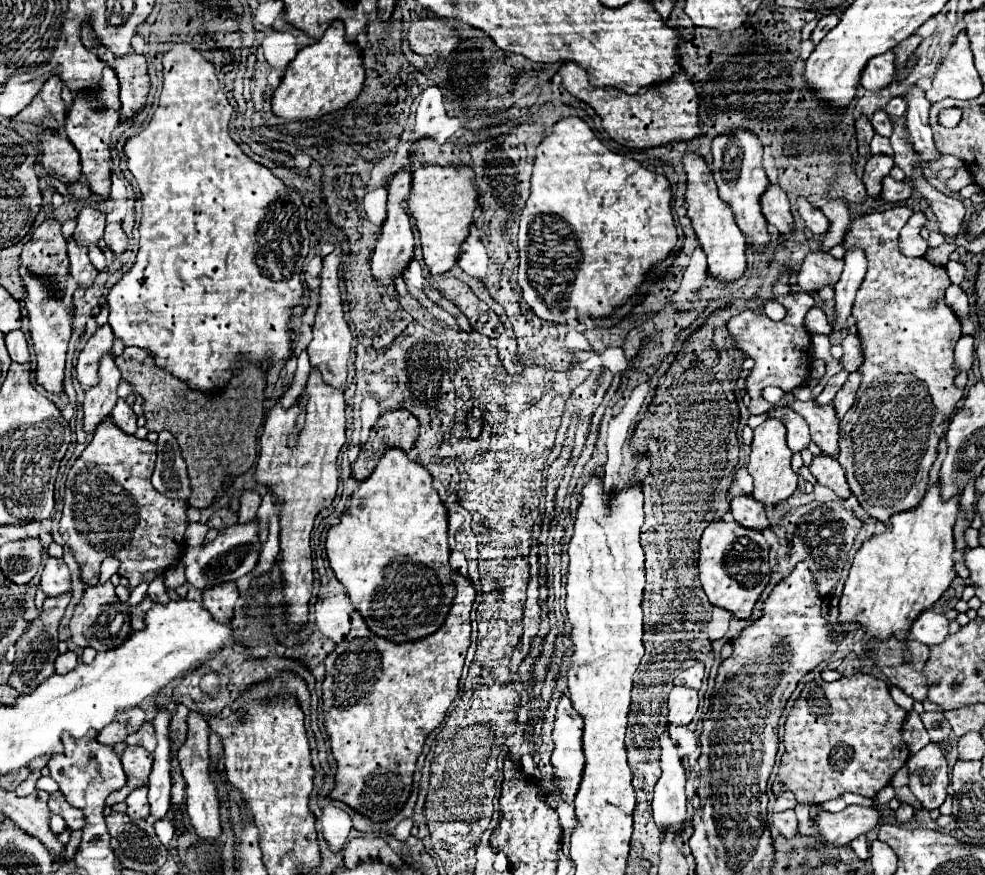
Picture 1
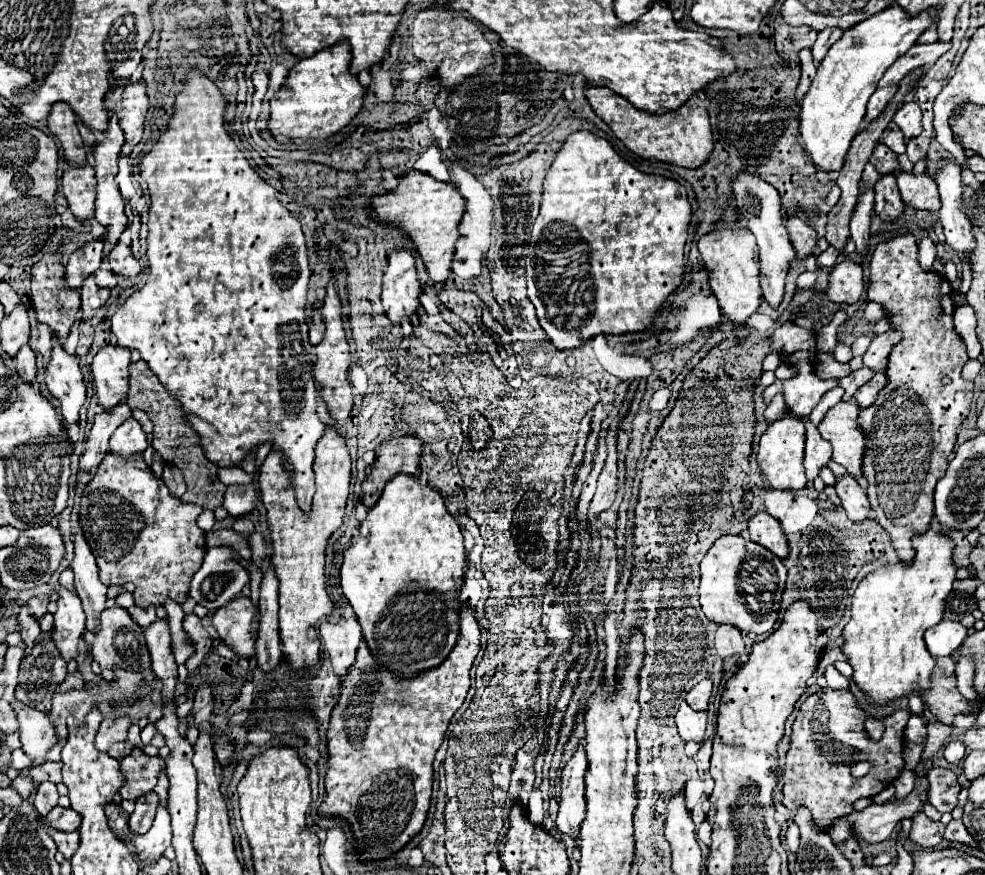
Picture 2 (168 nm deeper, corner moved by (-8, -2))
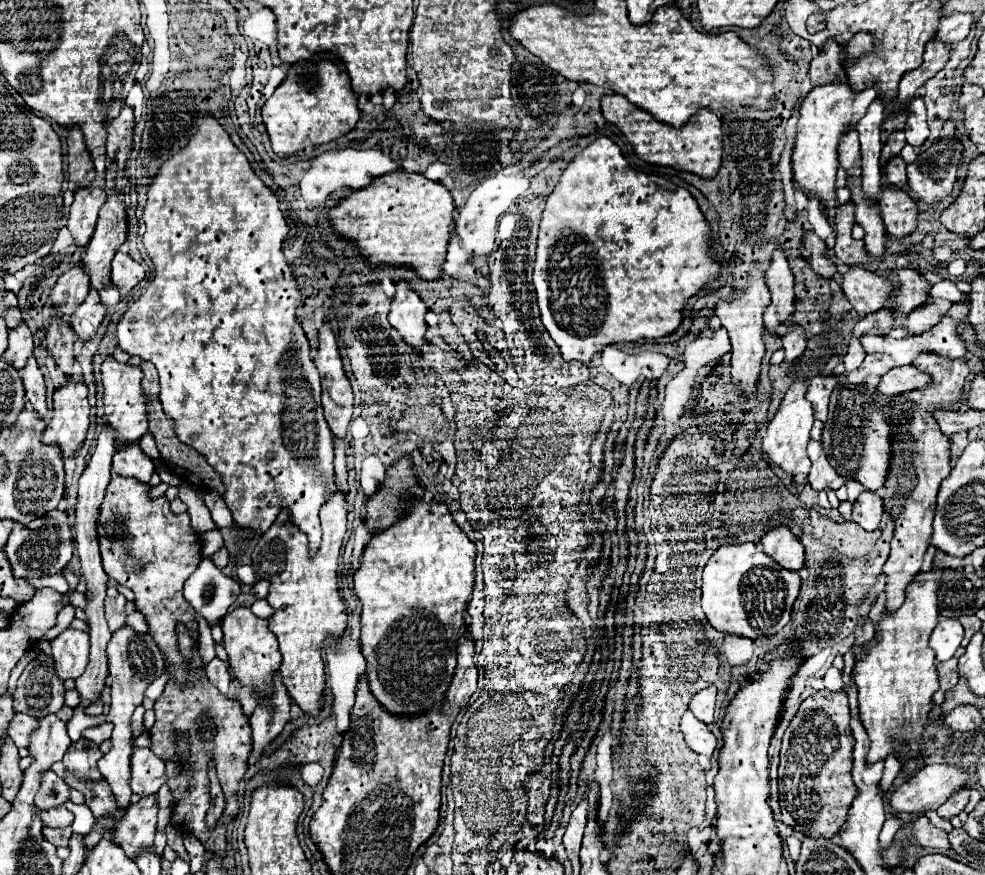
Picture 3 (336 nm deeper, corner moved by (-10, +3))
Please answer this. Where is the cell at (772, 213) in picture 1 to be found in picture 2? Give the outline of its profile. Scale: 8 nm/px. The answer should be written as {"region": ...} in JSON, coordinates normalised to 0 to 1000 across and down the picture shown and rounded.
{"region":[[[800,246],[796,250],[796,259],[800,262],[808,291],[812,296],[826,289],[826,282],[830,278],[830,266],[818,253],[814,253],[810,246]]]}

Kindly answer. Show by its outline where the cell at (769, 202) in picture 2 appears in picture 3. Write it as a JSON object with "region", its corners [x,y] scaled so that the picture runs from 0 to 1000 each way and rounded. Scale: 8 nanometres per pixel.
{"region":[[[788,286],[778,311],[778,325],[784,338],[782,350],[778,352],[776,368],[788,368],[788,373],[800,370],[802,361],[808,357],[806,345],[806,315],[800,306],[800,297],[796,295],[794,286]]]}

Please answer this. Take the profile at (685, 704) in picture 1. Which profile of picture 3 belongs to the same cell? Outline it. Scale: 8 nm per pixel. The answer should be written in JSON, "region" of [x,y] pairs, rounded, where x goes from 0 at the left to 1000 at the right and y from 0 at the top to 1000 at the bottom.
{"region":[[[698,811],[698,814],[692,818],[690,832],[692,832],[692,839],[694,839],[698,853],[701,853],[705,859],[723,866],[729,848],[727,848],[727,841],[719,834],[719,830],[717,830],[715,825],[711,825],[711,823]]]}

